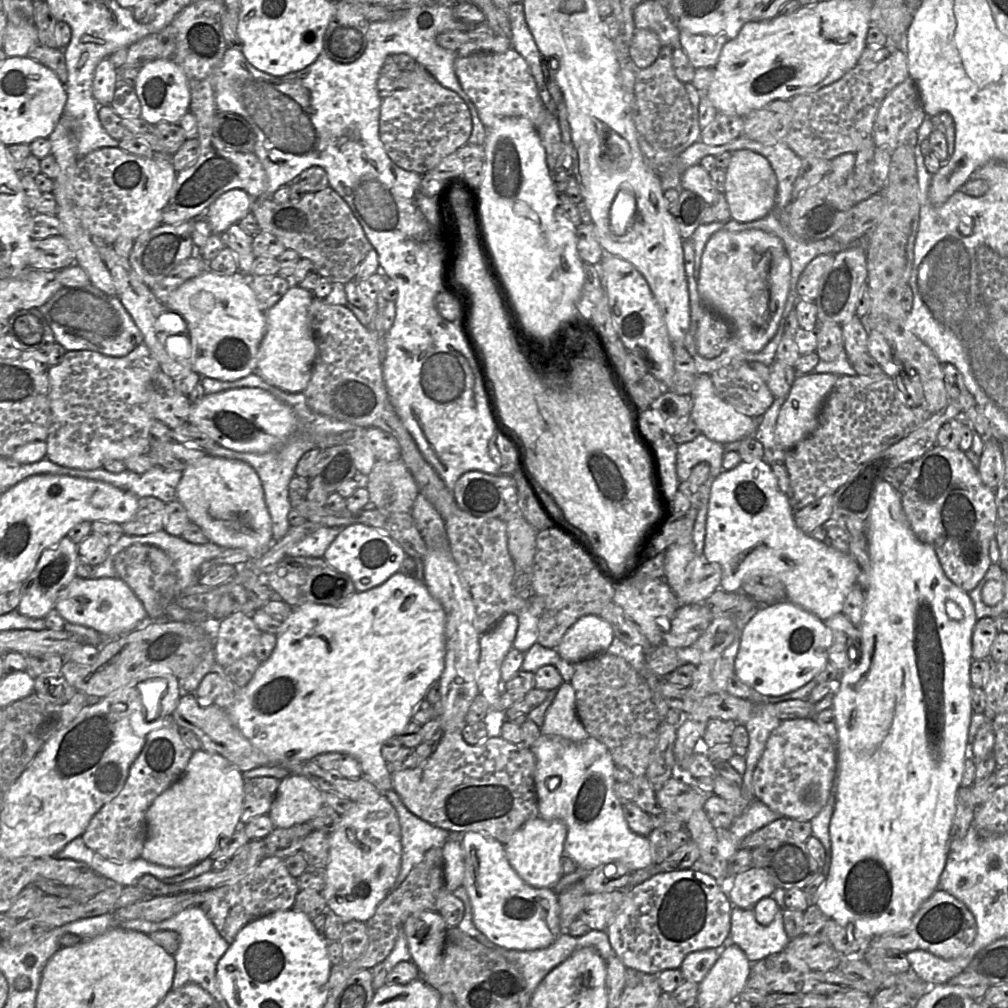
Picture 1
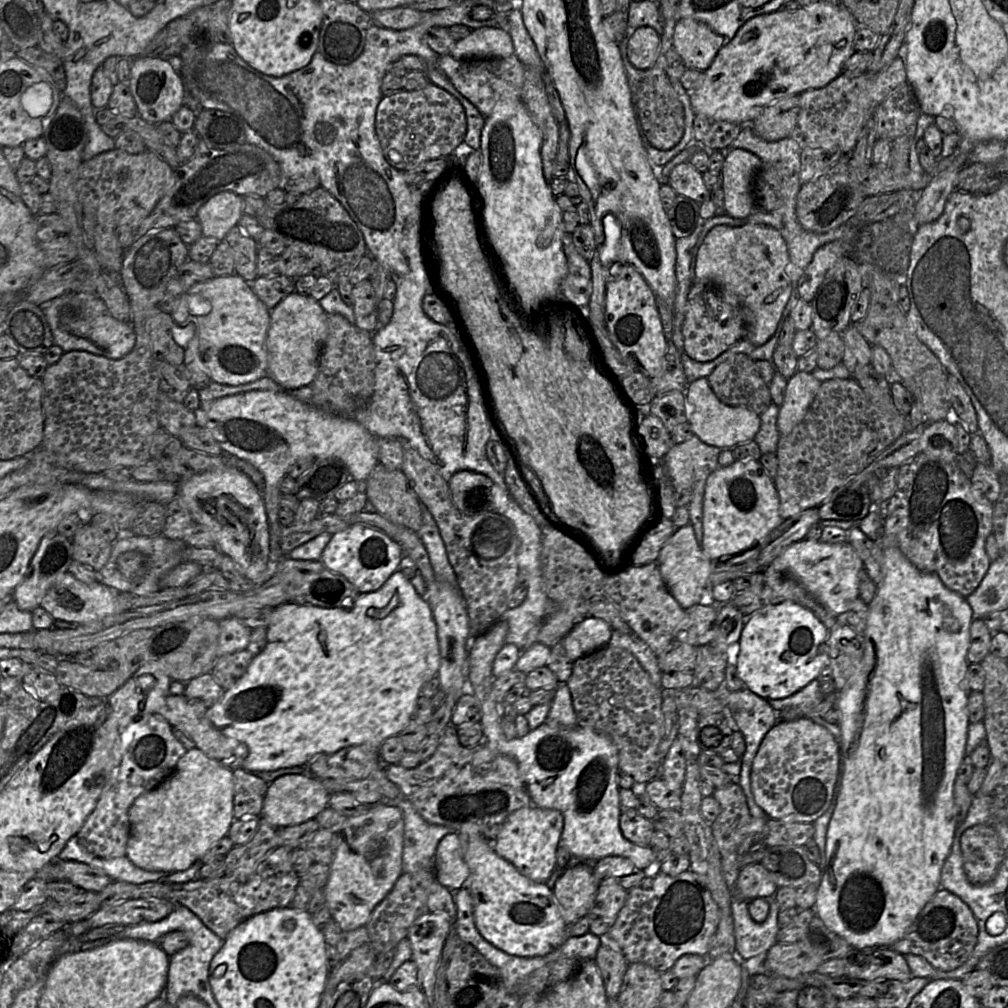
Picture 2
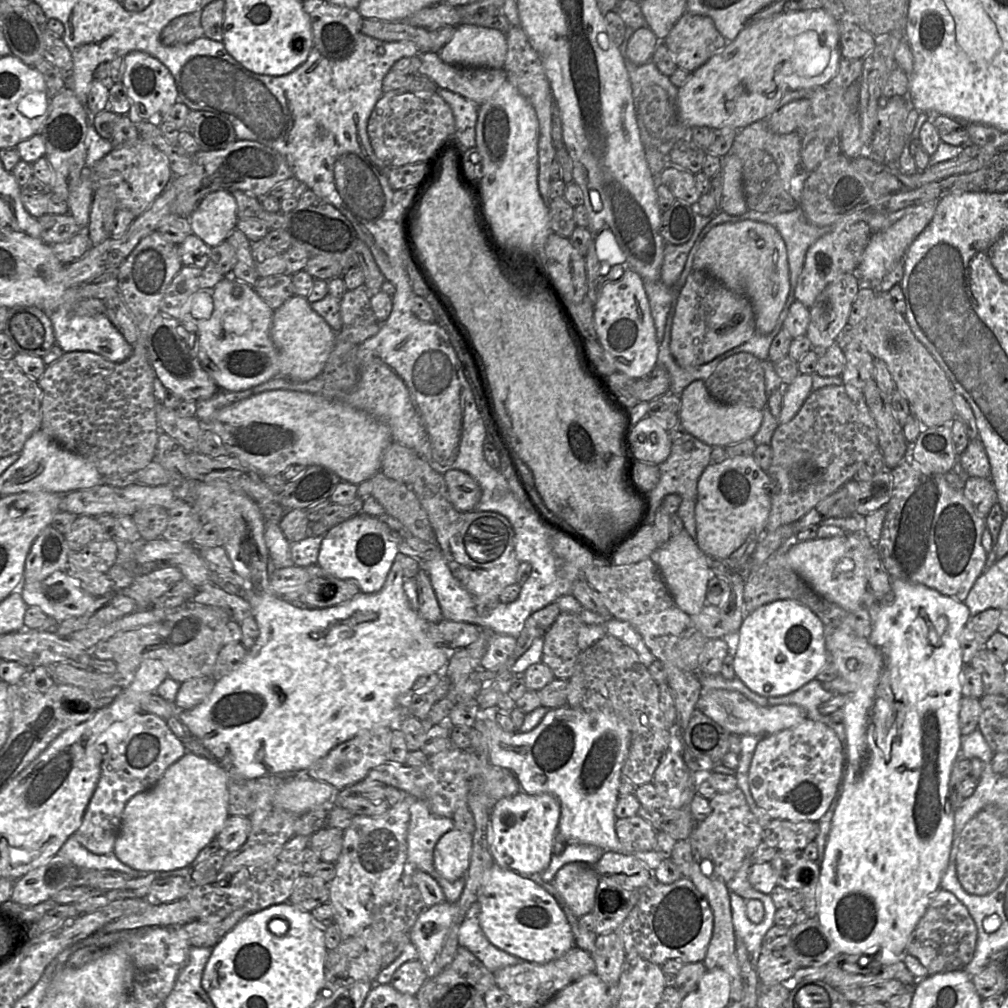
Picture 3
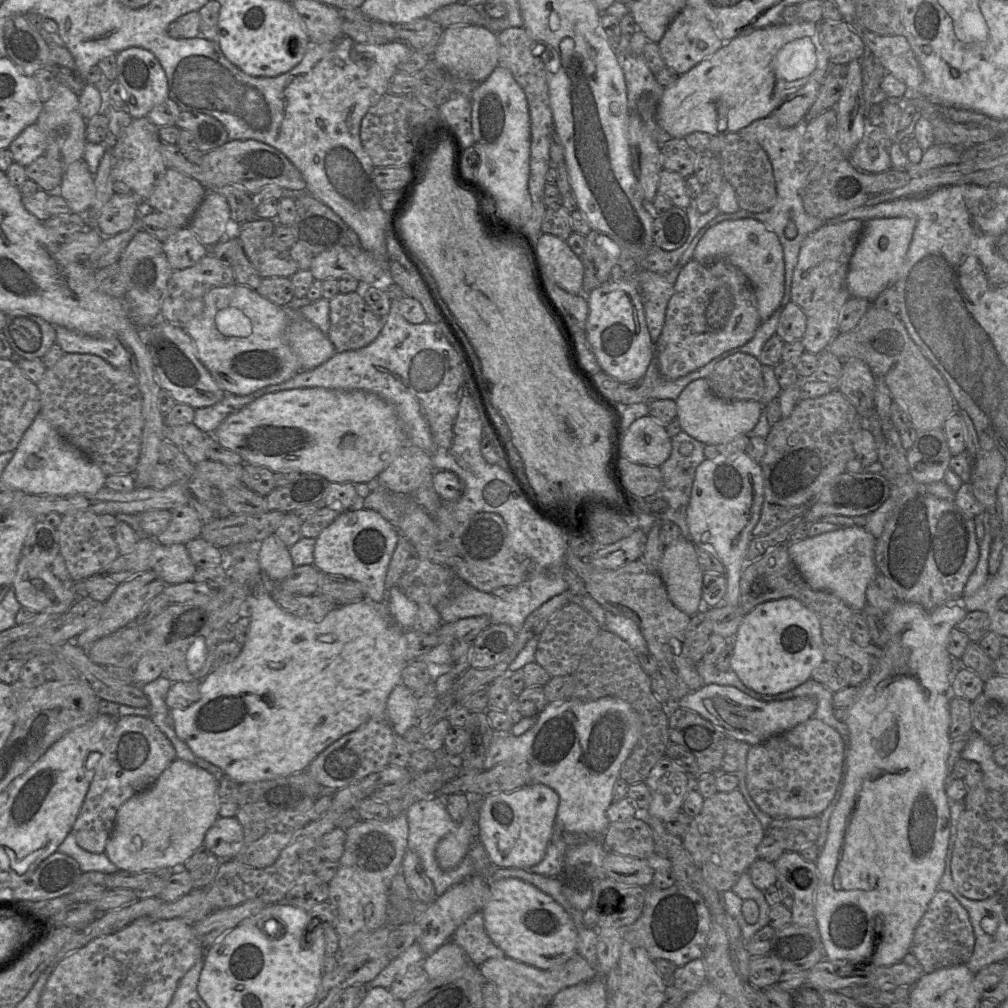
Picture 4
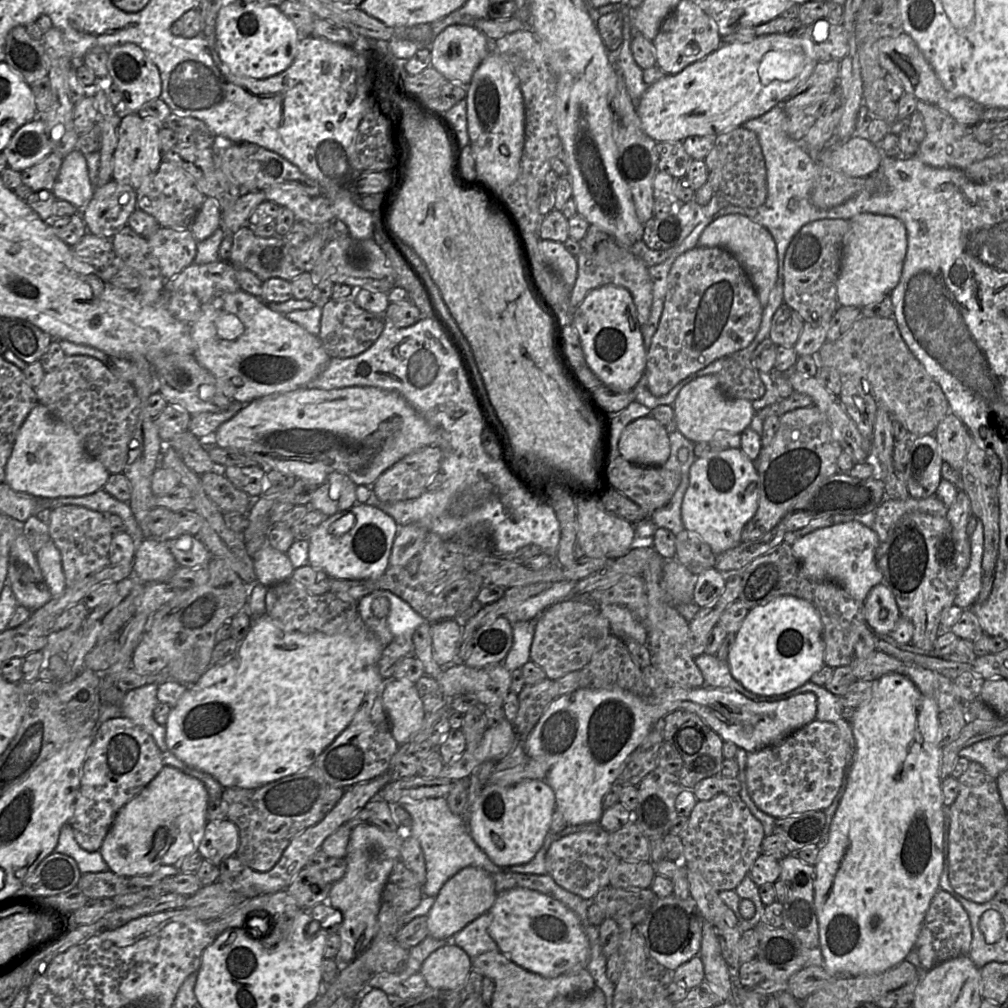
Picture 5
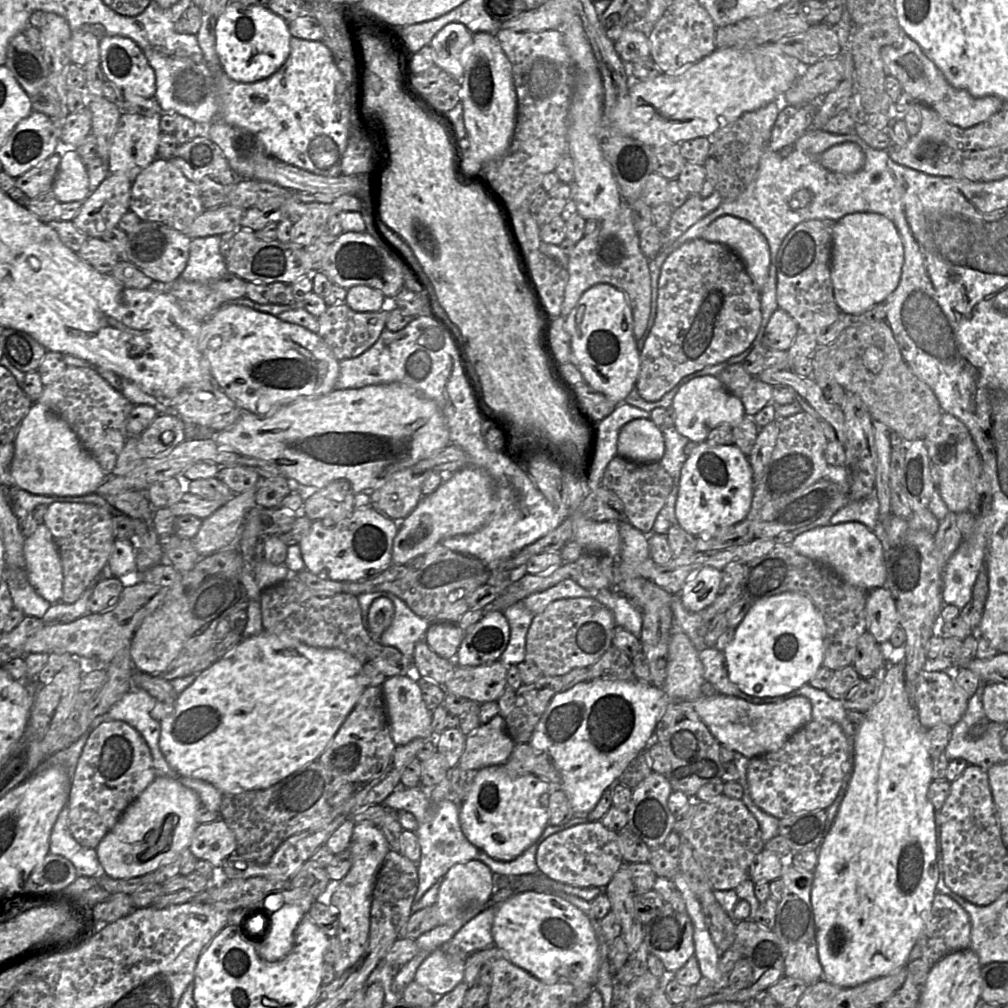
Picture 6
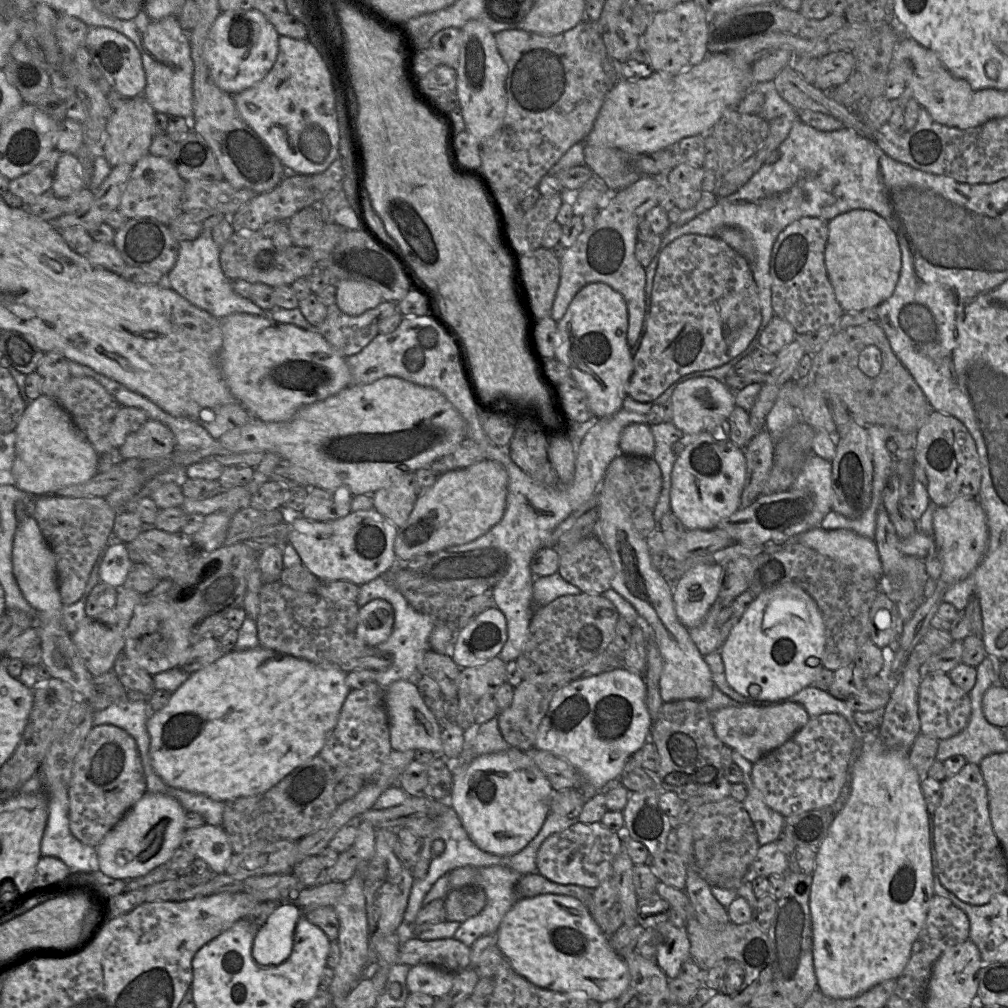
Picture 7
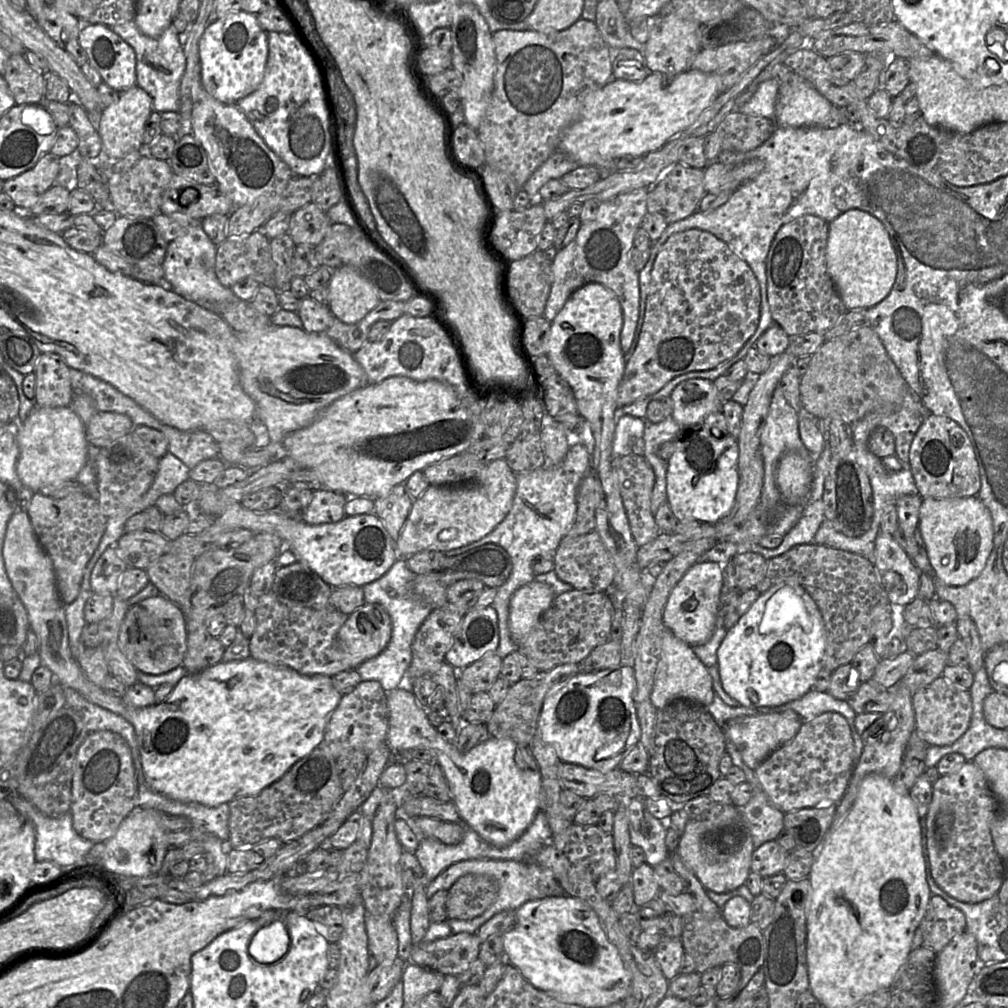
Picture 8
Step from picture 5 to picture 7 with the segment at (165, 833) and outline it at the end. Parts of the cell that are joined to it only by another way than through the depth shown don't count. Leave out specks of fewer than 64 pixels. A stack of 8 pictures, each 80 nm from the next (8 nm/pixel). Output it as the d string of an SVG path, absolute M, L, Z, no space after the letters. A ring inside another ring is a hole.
M146 792L108 832L96 847L100 871L106 876L124 881L143 877L162 864L168 863L176 849L181 847L186 811L181 803L168 795Z

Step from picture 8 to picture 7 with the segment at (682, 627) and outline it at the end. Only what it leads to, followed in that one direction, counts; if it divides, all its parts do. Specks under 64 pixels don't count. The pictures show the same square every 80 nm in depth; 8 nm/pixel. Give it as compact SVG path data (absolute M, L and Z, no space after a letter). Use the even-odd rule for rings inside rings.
M700 564L688 570L673 587L675 611L688 629L699 625L717 600L723 565Z

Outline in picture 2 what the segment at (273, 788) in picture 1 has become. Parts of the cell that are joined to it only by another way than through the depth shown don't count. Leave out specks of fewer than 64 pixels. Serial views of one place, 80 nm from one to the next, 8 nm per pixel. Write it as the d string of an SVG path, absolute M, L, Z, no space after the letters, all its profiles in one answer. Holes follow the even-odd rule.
M242 768L233 770L234 797L233 815L235 819L249 816L261 817L263 802L269 783Z

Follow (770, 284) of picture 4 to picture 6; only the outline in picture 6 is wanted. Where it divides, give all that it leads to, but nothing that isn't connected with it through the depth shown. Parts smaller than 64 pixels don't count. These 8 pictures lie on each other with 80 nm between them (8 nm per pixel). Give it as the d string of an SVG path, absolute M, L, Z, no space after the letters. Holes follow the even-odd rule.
M724 215L714 220L702 233L701 238L723 244L732 249L743 261L745 268L760 293L769 276L770 250L765 236L746 220Z

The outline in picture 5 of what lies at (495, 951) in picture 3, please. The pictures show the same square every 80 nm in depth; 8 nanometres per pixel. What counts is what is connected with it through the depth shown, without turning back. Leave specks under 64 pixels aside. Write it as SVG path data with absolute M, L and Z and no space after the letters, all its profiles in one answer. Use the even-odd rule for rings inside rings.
M485 912L449 938L448 943L463 949L470 958L485 952L496 951L498 946L488 933L490 922L491 914Z

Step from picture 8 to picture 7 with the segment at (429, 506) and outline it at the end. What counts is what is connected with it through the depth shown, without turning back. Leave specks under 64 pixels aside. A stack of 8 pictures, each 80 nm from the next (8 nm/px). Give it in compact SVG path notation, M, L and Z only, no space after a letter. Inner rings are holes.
M483 460L439 475L435 484L418 496L408 519L398 528L394 541L397 561L407 562L419 554L431 555L484 535L502 519L507 493L507 473L496 461Z

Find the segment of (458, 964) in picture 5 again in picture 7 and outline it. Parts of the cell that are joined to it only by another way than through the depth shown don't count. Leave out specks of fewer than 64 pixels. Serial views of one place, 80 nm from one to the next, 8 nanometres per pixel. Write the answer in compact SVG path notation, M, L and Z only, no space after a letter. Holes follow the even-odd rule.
M430 964L411 966L406 977L409 993L421 992L440 997L450 992L455 973Z

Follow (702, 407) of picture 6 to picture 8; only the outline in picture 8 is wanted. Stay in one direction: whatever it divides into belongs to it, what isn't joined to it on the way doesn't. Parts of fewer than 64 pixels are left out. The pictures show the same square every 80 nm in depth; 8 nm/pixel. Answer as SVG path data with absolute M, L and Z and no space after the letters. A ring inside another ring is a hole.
M702 378L681 382L670 397L673 401L671 417L680 426L702 424L707 415L721 411L724 404L714 382Z

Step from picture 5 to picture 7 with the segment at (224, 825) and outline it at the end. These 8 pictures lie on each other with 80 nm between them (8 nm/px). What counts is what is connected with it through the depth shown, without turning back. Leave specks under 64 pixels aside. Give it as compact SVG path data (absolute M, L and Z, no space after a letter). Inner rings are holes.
M203 824L186 829L181 847L204 859L214 874L225 874L231 855L234 853L223 826Z

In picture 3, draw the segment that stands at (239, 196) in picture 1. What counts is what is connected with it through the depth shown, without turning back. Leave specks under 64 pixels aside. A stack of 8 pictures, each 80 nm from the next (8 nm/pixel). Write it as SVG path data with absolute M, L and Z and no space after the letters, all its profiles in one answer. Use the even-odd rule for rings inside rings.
M216 191L205 196L189 216L192 234L213 248L226 241L236 228L237 204L227 191Z

